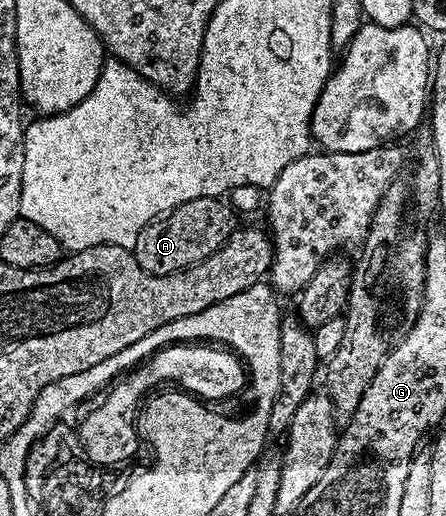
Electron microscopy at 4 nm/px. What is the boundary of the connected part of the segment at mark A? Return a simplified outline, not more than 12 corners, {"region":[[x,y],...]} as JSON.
{"region":[[193,198],[139,231],[141,270],[168,276],[237,231],[230,203]]}

